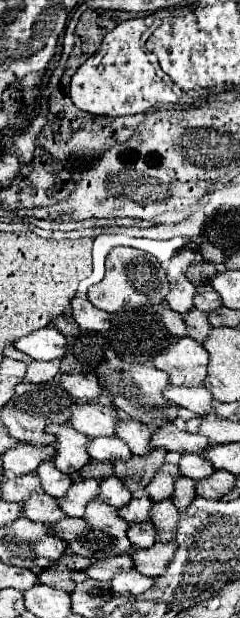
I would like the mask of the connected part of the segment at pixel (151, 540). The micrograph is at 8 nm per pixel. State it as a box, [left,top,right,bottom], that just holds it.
[127,523,159,549]

